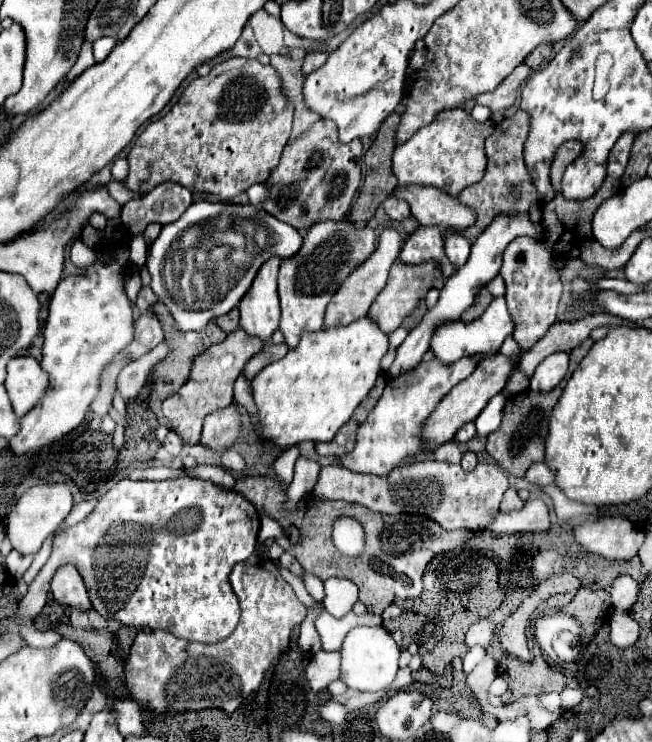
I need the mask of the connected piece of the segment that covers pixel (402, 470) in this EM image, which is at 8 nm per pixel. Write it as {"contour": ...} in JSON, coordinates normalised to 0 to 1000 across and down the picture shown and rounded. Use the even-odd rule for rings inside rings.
{"contour":[[[666,619],[638,621],[604,632],[595,643],[552,640],[518,627],[491,632],[491,643],[479,659],[485,675],[528,673],[534,678],[561,681],[580,691],[638,691],[672,702],[681,713],[724,713],[739,716],[752,705],[752,694],[764,689],[773,662],[779,659],[779,643],[758,624],[733,624],[727,635],[715,637],[706,627],[678,624]]]}

